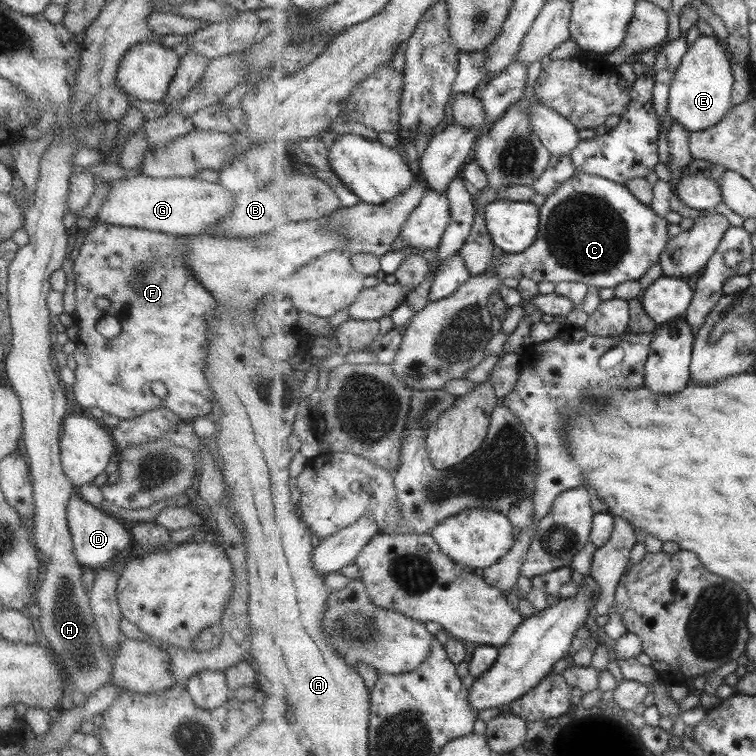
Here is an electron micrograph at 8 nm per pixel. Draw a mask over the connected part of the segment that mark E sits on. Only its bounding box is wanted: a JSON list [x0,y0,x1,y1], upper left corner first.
[667,37,736,132]

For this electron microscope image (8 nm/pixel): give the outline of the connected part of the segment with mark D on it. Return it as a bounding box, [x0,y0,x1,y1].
[66,489,132,570]

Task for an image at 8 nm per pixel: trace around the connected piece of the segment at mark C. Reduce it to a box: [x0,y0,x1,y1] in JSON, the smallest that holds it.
[489,172,671,289]

